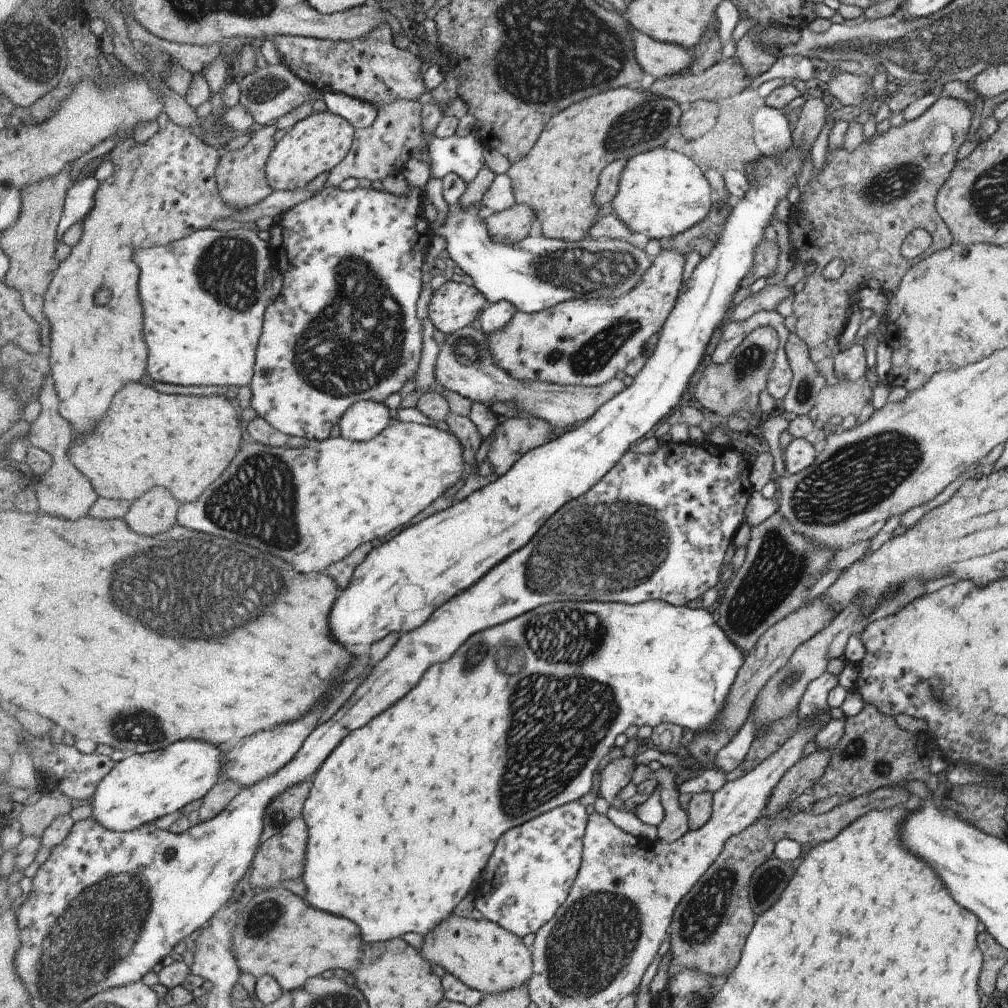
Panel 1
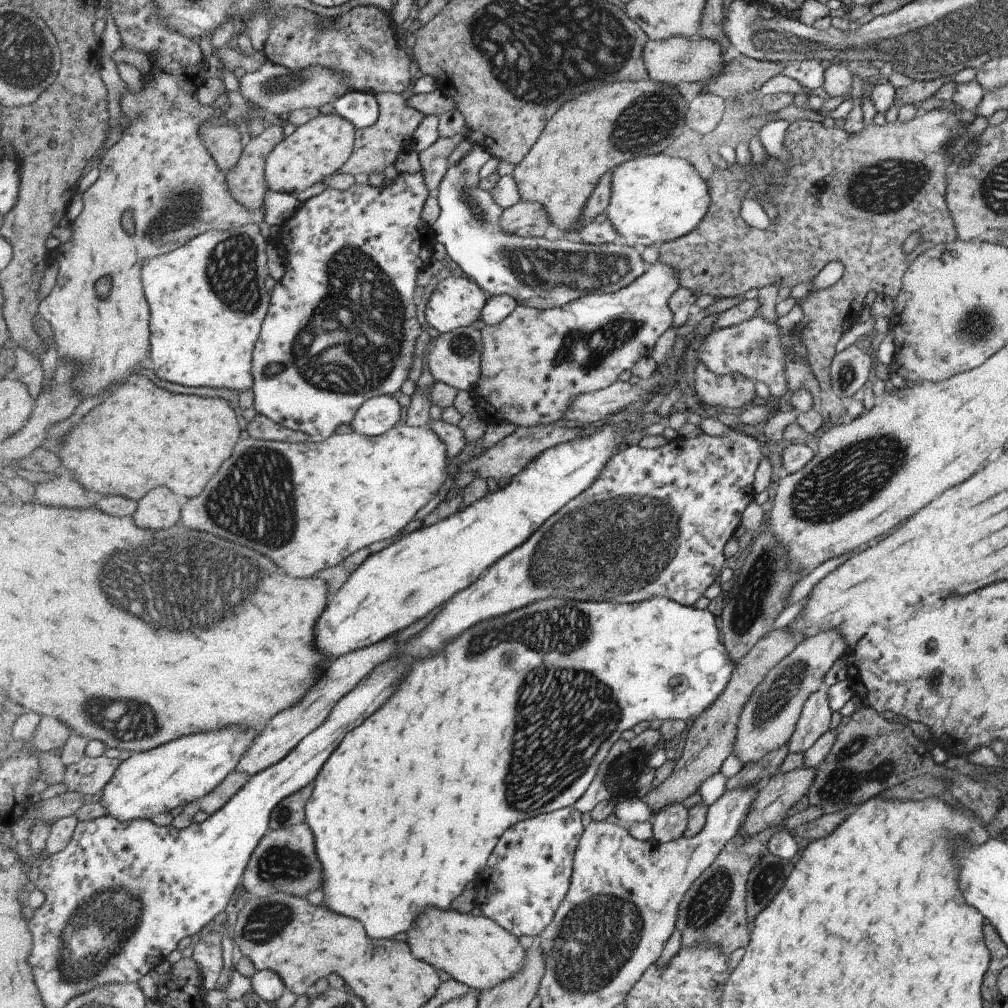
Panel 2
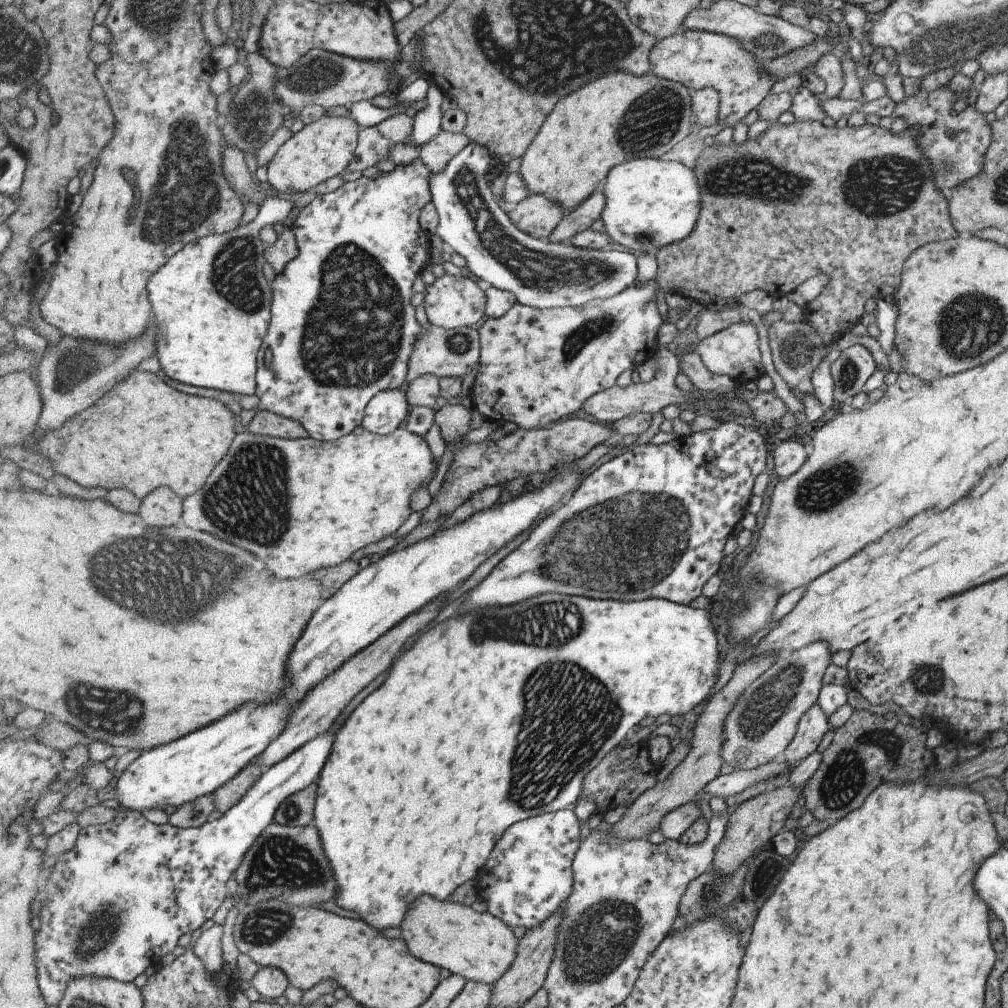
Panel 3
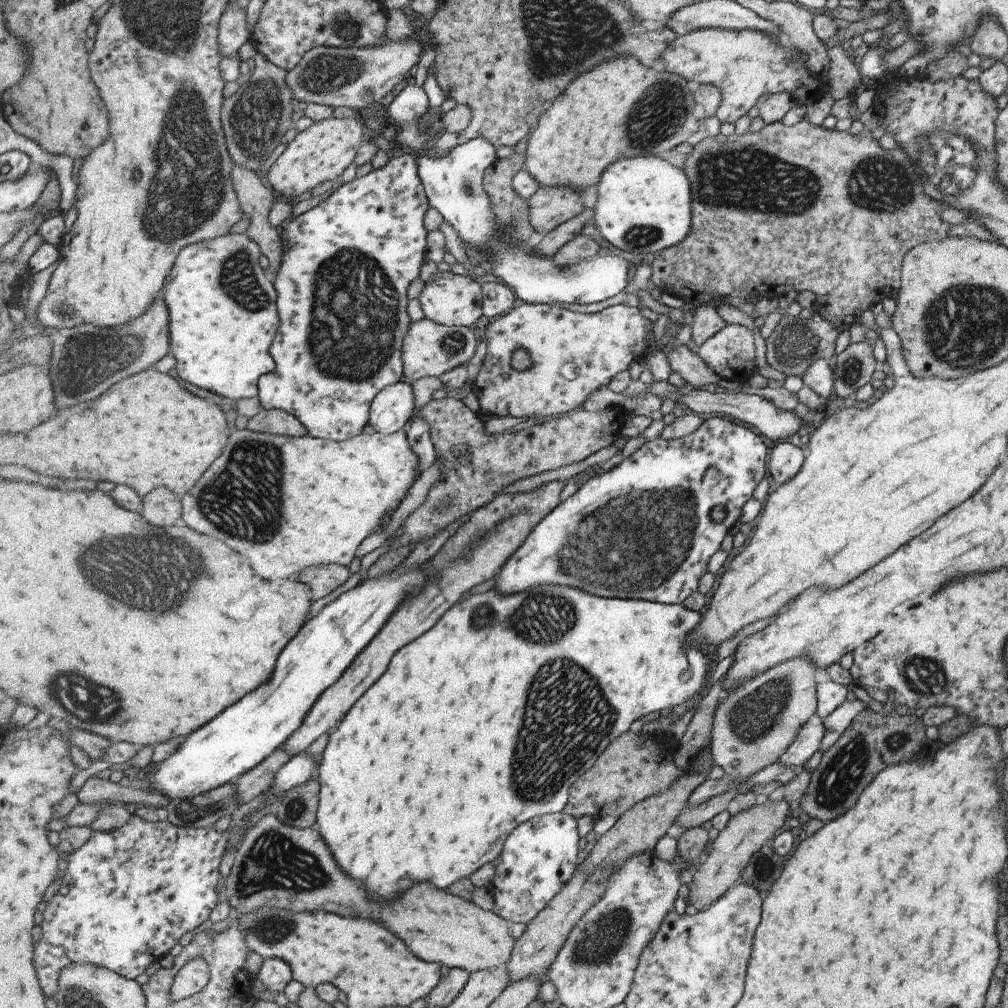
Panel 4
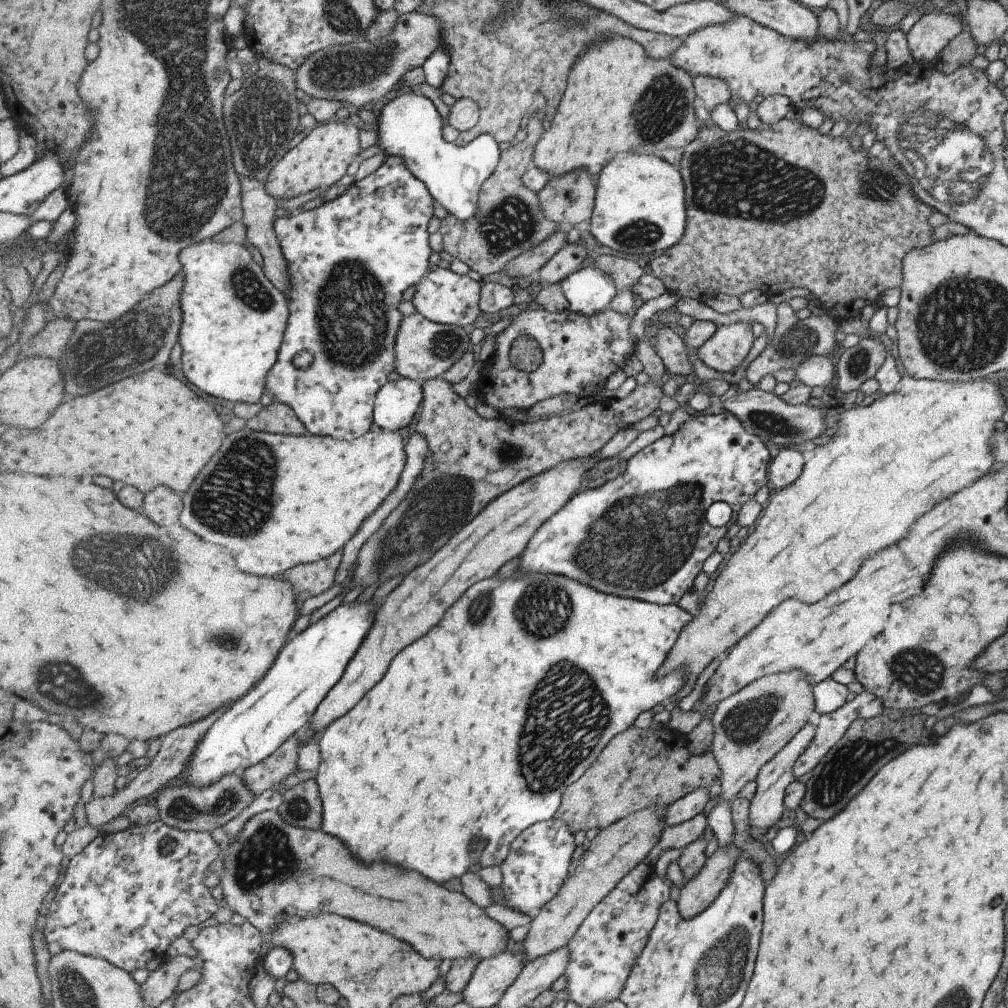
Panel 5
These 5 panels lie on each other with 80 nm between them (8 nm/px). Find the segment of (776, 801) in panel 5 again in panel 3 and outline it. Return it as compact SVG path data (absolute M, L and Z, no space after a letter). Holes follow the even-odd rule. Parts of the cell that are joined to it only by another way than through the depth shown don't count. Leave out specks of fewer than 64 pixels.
M815 702L799 719L791 742L782 752L784 762L796 765L811 753L815 753L815 748L819 746L821 738L825 736L829 728L828 716L821 712L819 705Z

